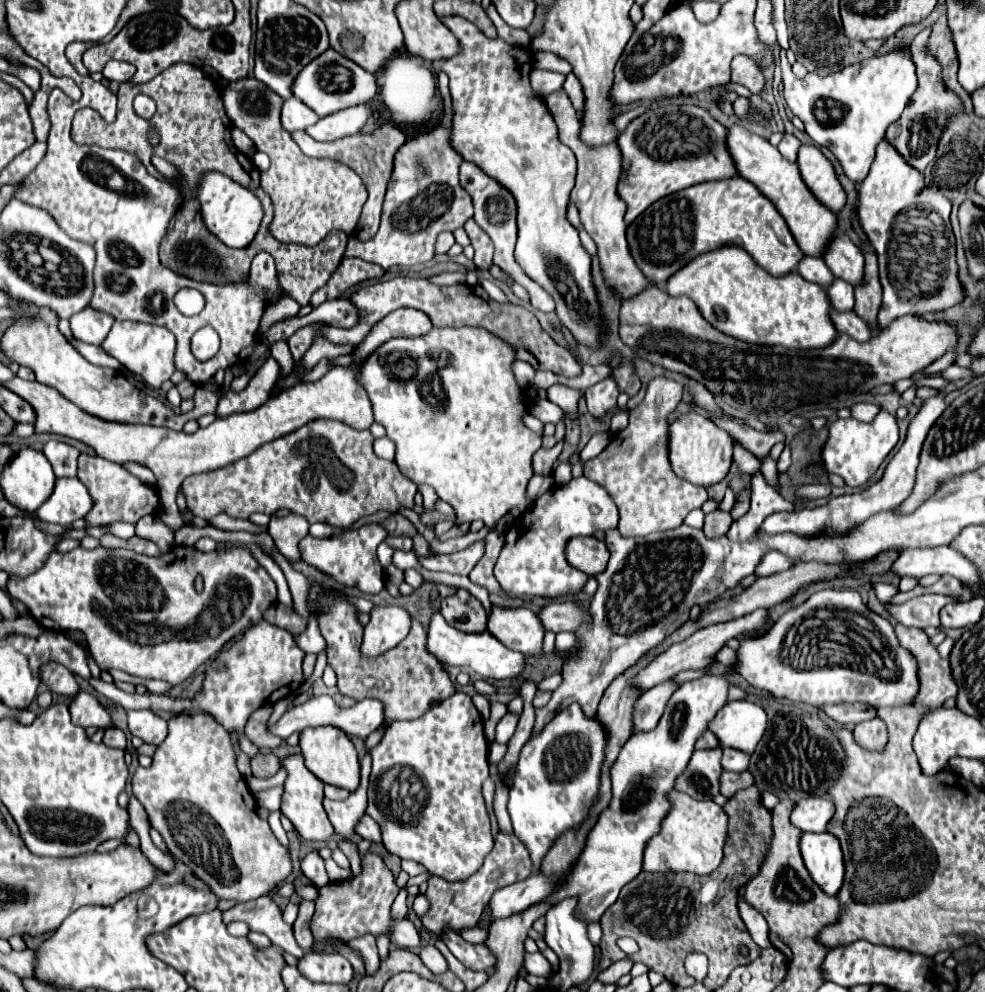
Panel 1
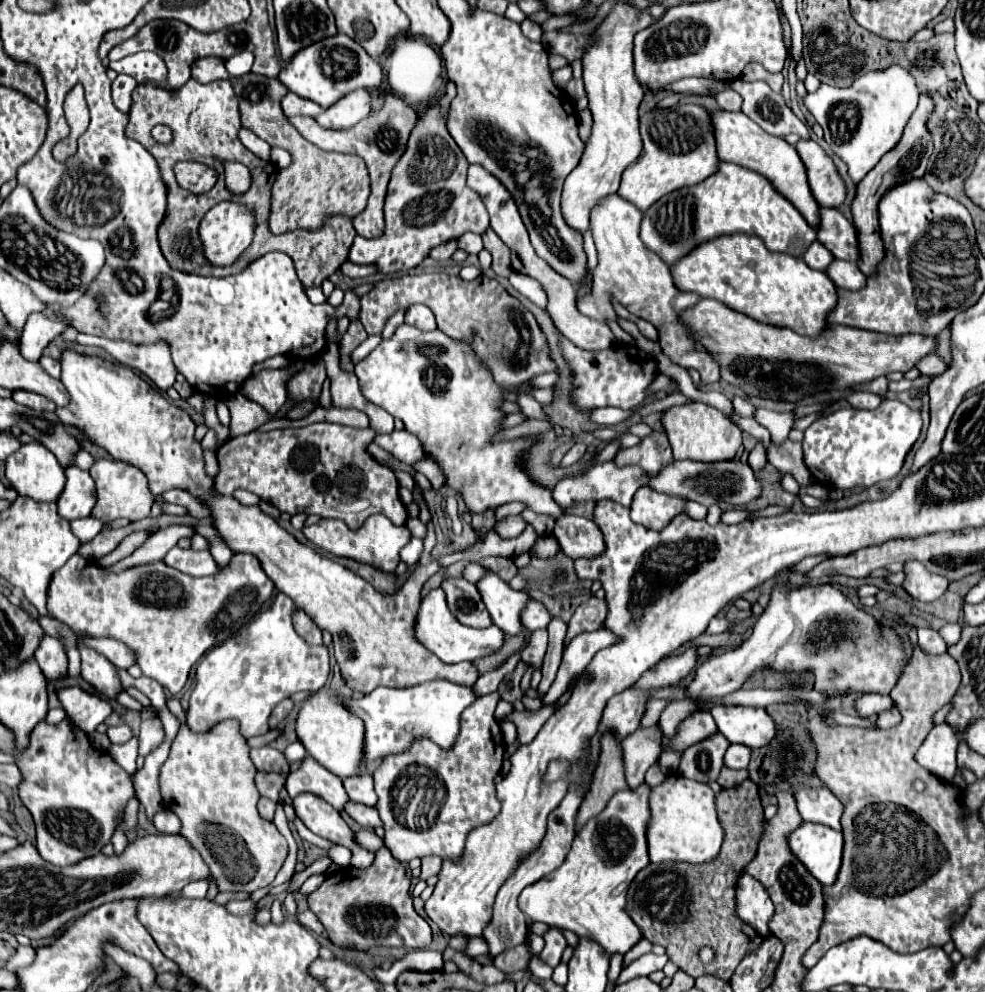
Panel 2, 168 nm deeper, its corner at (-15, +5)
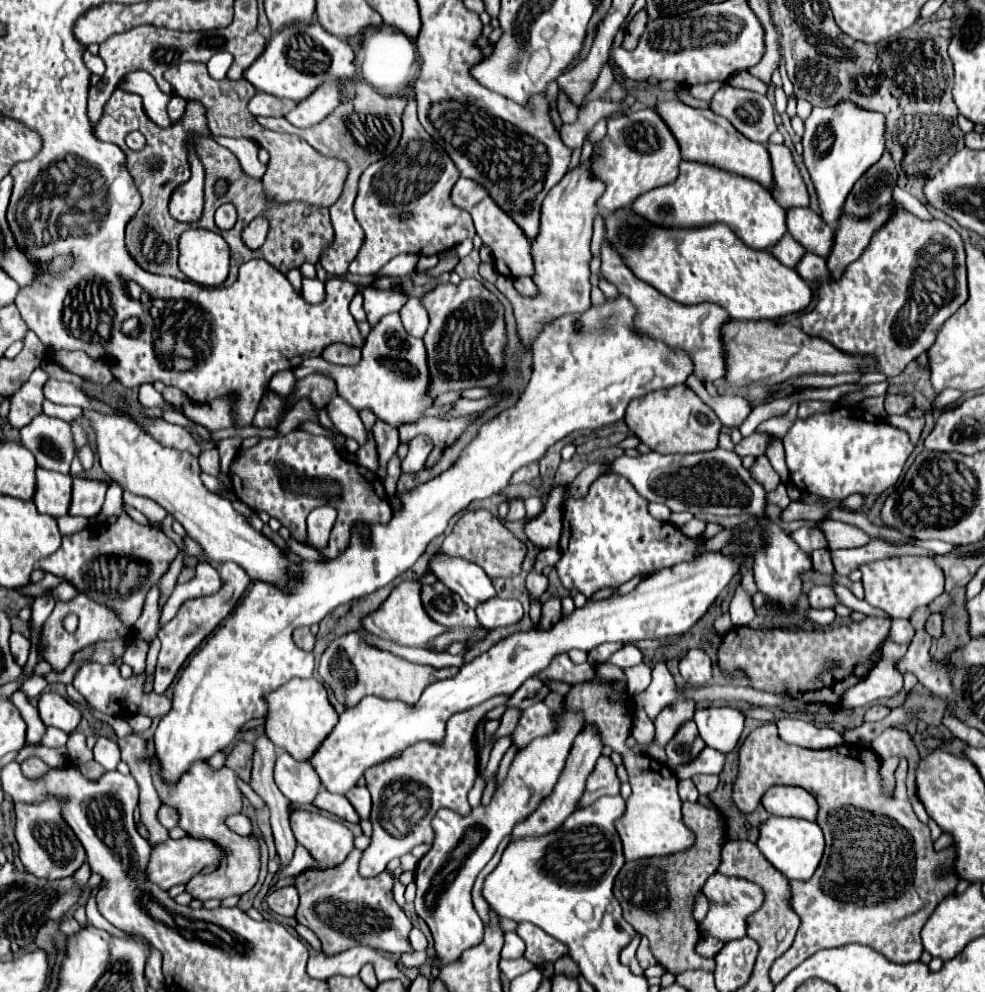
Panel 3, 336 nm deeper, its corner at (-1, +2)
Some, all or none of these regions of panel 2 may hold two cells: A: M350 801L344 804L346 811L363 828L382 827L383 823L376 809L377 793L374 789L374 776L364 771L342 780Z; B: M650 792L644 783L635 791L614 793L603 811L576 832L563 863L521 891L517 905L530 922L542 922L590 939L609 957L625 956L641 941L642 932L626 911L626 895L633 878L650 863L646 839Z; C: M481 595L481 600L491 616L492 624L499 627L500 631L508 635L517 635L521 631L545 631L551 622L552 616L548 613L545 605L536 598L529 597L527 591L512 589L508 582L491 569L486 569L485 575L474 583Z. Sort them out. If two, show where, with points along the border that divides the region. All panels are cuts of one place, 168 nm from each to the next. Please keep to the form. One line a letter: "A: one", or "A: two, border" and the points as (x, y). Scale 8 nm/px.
A: two, border (350, 800), (363, 803), (375, 807)
B: one
C: two, border (530, 597), (520, 610), (519, 615), (520, 624), (525, 630)

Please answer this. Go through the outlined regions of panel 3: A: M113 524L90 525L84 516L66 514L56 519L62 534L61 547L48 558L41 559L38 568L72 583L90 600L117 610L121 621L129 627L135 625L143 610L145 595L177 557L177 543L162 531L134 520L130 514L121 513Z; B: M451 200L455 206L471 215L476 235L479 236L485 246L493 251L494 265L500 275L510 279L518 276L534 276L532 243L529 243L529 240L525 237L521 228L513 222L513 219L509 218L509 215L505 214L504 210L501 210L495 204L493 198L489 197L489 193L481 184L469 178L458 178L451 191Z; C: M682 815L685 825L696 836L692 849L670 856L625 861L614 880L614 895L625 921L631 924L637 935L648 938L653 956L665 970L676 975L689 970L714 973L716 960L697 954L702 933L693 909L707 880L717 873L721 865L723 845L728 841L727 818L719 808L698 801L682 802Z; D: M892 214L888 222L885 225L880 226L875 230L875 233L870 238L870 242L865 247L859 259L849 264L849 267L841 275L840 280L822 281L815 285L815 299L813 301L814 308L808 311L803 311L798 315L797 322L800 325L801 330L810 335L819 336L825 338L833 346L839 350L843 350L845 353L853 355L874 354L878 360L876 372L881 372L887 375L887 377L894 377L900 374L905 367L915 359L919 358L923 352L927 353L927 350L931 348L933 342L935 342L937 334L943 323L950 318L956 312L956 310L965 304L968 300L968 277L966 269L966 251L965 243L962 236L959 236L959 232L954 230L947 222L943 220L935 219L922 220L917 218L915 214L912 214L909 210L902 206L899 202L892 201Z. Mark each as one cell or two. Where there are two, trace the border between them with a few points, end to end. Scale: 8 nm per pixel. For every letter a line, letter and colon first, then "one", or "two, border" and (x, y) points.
A: two, border (89, 525), (75, 533), (62, 536)
B: one
C: one
D: one

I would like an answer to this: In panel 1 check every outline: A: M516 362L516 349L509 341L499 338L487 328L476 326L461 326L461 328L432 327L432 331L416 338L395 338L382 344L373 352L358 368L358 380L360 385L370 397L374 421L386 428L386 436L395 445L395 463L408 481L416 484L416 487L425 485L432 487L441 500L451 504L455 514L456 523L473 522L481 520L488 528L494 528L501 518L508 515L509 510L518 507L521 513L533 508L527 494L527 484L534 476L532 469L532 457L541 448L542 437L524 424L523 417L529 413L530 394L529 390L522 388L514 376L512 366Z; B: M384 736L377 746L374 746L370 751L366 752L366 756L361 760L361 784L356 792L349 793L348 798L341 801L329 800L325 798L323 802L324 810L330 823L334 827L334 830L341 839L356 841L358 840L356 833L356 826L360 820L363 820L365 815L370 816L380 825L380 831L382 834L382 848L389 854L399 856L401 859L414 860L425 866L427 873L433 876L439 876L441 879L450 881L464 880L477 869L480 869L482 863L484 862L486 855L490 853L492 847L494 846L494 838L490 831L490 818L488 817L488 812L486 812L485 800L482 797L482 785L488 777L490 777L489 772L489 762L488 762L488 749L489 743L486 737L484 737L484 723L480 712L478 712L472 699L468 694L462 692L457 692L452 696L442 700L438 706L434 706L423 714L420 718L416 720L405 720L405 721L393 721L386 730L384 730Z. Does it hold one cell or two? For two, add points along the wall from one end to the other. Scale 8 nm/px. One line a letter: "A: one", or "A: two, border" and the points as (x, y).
A: one
B: two, border (370, 751), (370, 772), (366, 789), (367, 814)

